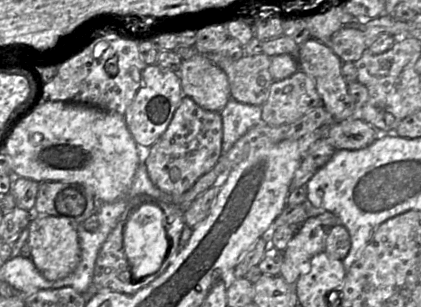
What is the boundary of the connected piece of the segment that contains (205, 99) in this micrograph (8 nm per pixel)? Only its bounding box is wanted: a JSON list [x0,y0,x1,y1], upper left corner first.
[179,53,230,112]

